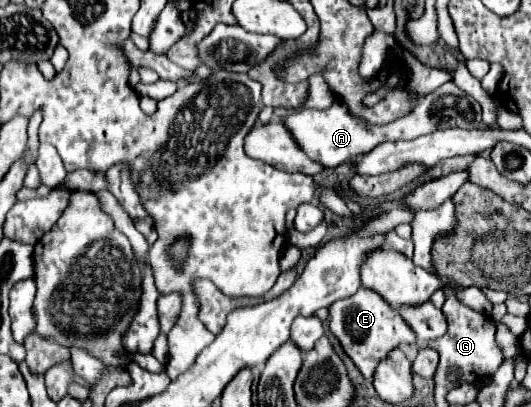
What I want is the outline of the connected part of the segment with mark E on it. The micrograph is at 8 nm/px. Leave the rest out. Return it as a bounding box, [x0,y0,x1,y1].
[328,286,416,380]

